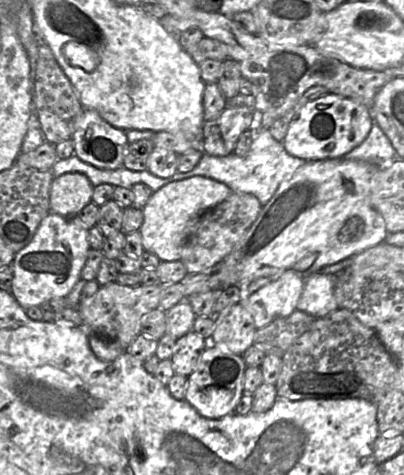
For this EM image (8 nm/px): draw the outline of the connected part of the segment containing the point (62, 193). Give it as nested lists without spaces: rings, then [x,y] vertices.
[[[67,172],[55,177],[50,187],[50,210],[63,217],[75,217],[92,201],[93,190],[82,173]]]

